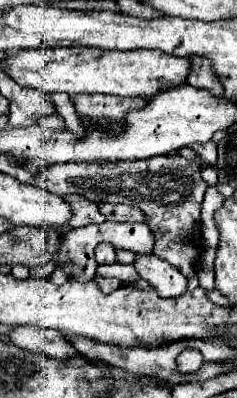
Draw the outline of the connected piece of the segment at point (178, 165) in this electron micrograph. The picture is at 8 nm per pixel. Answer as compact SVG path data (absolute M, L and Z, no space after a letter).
M179 154L169 156L153 156L149 160L117 160L117 162L63 162L63 164L49 164L37 174L37 186L49 190L57 196L79 194L89 202L103 204L103 202L121 202L137 206L145 214L145 224L151 228L155 236L155 250L153 254L173 266L177 266L187 278L197 274L197 262L201 256L201 202L207 190L207 182L201 178L201 164L197 160L189 160Z

